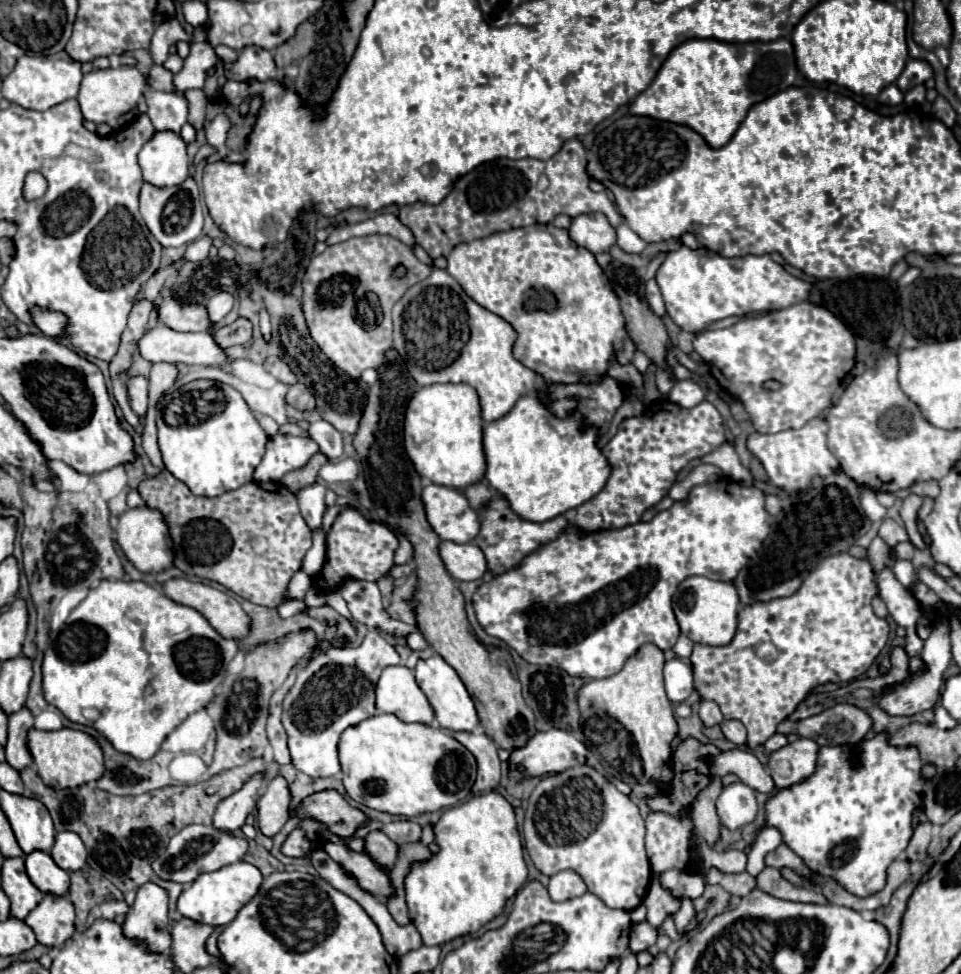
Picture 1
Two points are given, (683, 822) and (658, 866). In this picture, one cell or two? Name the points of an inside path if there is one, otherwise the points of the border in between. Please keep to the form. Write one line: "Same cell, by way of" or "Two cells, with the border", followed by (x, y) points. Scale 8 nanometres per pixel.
Same cell, by way of (664, 861)

